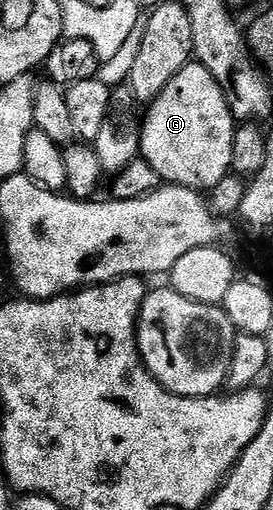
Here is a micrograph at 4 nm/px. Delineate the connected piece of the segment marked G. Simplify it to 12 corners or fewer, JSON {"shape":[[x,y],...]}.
{"shape":[[193,60],[148,105],[140,157],[210,192],[231,174],[235,119]]}

